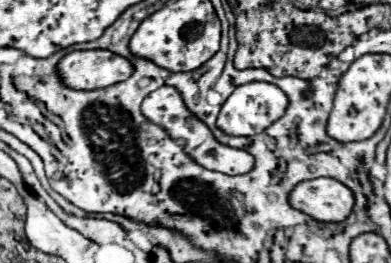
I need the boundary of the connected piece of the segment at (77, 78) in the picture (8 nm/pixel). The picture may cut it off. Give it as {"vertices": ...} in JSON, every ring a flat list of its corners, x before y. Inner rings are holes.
{"vertices":[[72,51,58,63,60,81,70,89,104,89,124,81,132,73,128,59,104,51]]}

